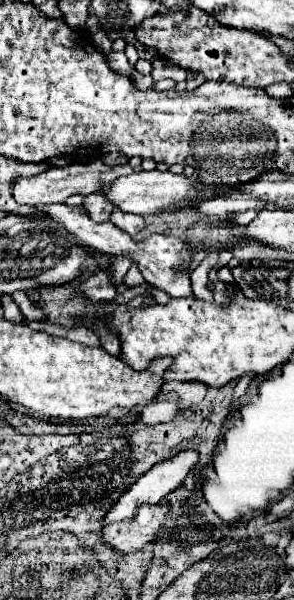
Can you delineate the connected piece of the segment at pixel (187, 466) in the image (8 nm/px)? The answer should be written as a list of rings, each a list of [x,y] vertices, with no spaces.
[[[180,451],[176,457],[154,465],[148,473],[144,473],[120,499],[118,503],[106,513],[104,521],[130,521],[136,509],[144,503],[156,505],[168,493],[178,489],[186,479],[188,471],[198,463],[198,451]]]

